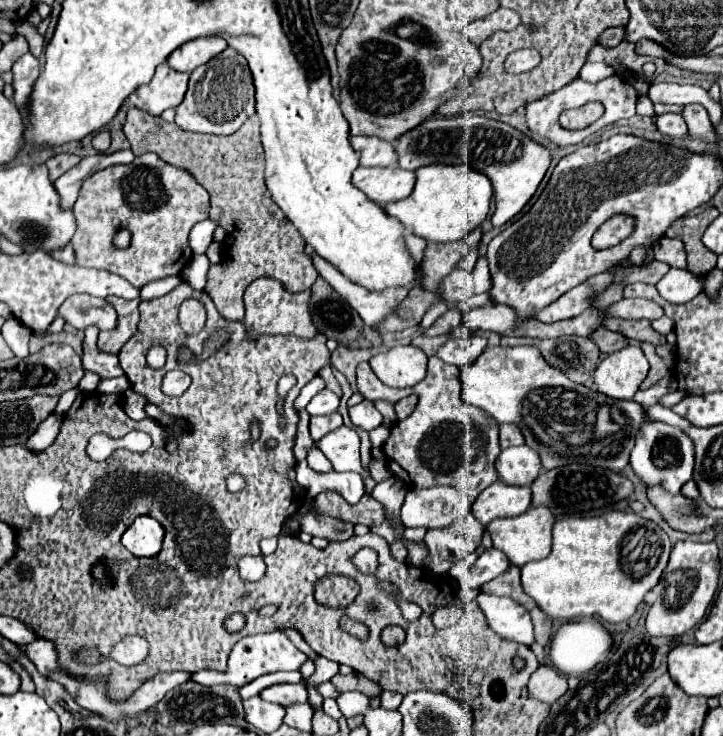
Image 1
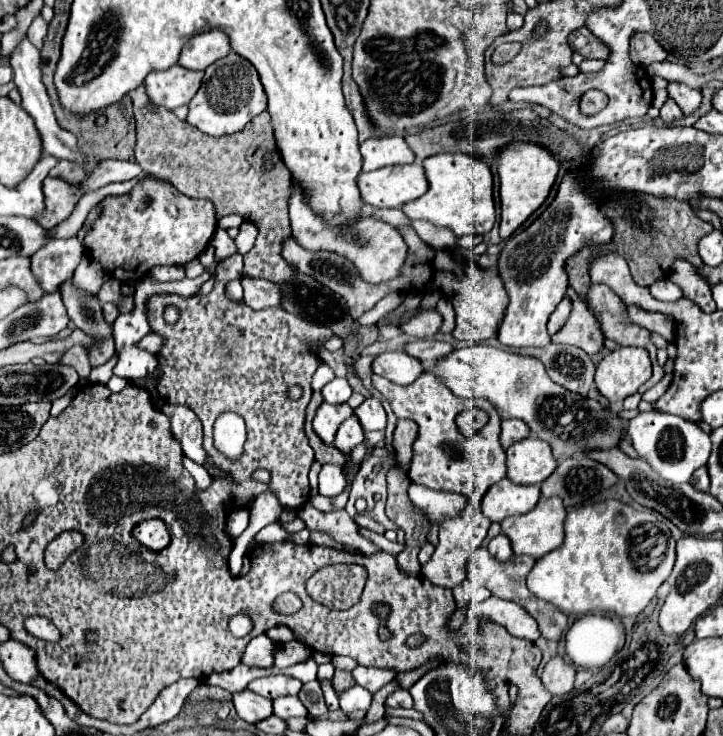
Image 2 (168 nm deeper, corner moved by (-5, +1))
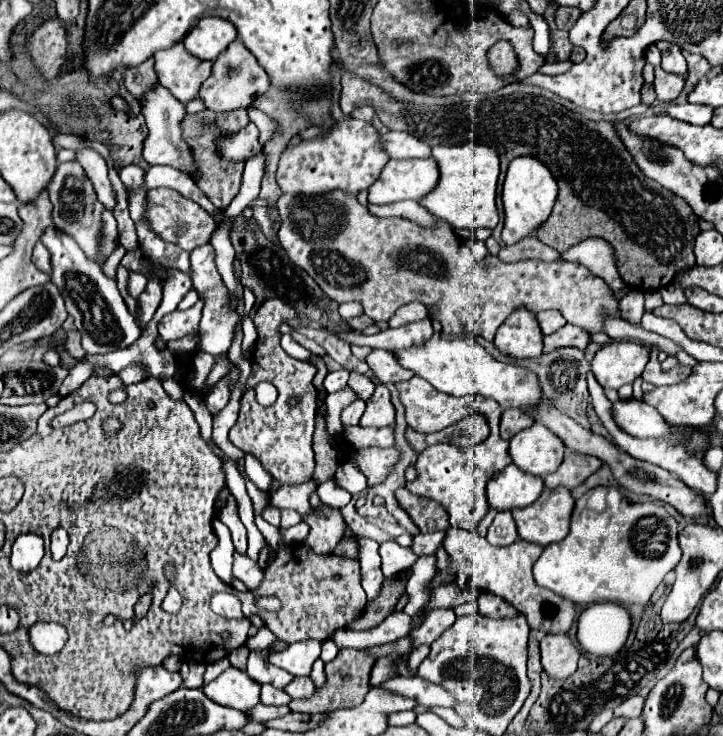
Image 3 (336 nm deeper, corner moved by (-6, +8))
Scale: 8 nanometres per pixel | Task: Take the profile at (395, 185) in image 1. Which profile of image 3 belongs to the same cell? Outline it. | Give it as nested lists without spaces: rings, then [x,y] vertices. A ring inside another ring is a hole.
[[[433,158],[389,160],[375,184],[369,188],[371,204],[391,204],[399,200],[421,200],[439,180],[439,168]]]

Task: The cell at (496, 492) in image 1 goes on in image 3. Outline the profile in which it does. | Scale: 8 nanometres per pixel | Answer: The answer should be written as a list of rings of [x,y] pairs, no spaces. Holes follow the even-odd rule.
[[[509,464],[503,472],[487,484],[487,502],[491,508],[515,510],[533,504],[543,492],[543,478],[521,472],[515,464]]]

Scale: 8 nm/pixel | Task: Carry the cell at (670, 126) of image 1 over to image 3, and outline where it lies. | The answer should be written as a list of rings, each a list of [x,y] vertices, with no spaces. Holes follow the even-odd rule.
[[[661,66],[655,68],[655,92],[657,92],[657,100],[661,104],[675,102],[681,96],[683,86],[685,86],[685,82],[681,76],[669,74]]]

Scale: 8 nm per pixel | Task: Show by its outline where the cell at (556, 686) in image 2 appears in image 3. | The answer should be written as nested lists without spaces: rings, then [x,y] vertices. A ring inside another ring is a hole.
[[[547,634],[541,640],[541,662],[545,672],[555,680],[567,680],[577,670],[579,650],[565,634]]]

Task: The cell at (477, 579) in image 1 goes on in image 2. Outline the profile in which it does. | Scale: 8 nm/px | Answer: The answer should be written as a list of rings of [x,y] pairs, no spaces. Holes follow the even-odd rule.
[[[500,533],[498,537],[494,537],[490,543],[488,543],[488,551],[490,555],[494,555],[496,559],[508,559],[512,555],[512,545],[510,545],[510,539],[506,539],[504,533]]]

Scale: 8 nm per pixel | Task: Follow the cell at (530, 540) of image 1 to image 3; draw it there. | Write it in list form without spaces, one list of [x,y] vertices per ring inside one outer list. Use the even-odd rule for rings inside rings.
[[[545,488],[535,504],[513,510],[519,538],[539,546],[549,546],[563,540],[569,534],[573,504],[575,500],[567,488]]]

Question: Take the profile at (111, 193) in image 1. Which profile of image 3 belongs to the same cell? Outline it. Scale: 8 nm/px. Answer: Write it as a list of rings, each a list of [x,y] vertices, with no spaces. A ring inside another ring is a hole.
[[[155,188],[147,192],[147,216],[149,228],[161,238],[171,244],[179,244],[179,248],[191,252],[197,246],[203,246],[211,240],[215,232],[215,220],[193,200],[183,198],[177,190],[171,188]]]

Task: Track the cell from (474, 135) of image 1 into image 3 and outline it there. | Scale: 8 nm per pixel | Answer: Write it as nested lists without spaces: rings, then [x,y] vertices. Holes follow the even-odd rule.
[[[517,156],[515,160],[511,160],[503,182],[503,208],[505,208],[503,242],[515,244],[517,240],[529,236],[541,222],[549,218],[555,198],[557,184],[545,164],[539,164],[533,156]]]

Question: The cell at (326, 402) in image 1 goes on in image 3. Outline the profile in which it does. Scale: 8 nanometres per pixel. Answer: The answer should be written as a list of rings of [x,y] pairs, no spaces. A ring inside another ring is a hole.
[[[337,370],[337,372],[329,372],[325,378],[325,390],[327,392],[339,392],[347,386],[349,380],[349,370]]]

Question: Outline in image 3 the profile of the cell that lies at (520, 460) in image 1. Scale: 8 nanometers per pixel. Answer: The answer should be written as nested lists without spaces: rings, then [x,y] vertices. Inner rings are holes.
[[[533,424],[513,436],[509,442],[509,454],[523,472],[545,478],[563,462],[565,446],[549,428]]]

